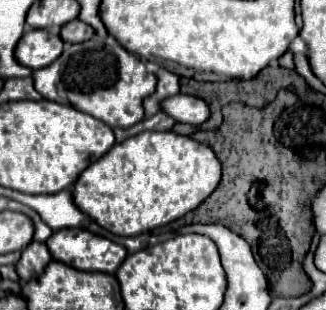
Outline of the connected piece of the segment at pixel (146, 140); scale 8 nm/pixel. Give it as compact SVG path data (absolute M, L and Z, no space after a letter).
M153 130L141 132L133 138L123 140L121 144L115 144L109 152L105 152L105 156L101 156L101 160L93 162L89 168L85 168L85 172L81 172L79 180L73 184L71 194L77 202L77 208L89 214L101 228L117 236L137 236L195 210L205 198L211 196L219 180L221 164L209 146L199 144L189 136Z

